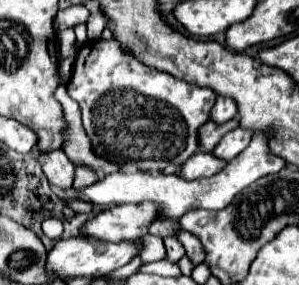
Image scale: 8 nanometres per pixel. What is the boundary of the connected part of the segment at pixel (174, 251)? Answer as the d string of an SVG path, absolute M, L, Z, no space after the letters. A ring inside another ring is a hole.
M175 236L165 238L165 248L167 248L167 260L171 260L171 262L177 262L179 258L185 256L185 248Z

